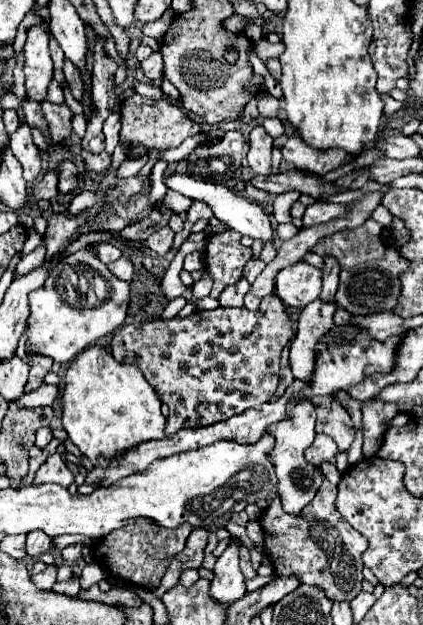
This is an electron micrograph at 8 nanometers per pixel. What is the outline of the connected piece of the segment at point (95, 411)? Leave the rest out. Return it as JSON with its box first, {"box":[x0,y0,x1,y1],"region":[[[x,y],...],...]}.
{"box":[61,346,165,464],"region":[[[89,346],[81,352],[65,372],[65,390],[61,398],[63,410],[63,428],[67,430],[69,440],[81,450],[81,454],[91,462],[97,464],[97,456],[103,454],[105,458],[115,456],[125,448],[133,448],[145,440],[155,440],[165,436],[165,416],[161,414],[161,400],[145,380],[143,372],[135,364],[119,364],[115,358],[105,350],[105,346]]]}

